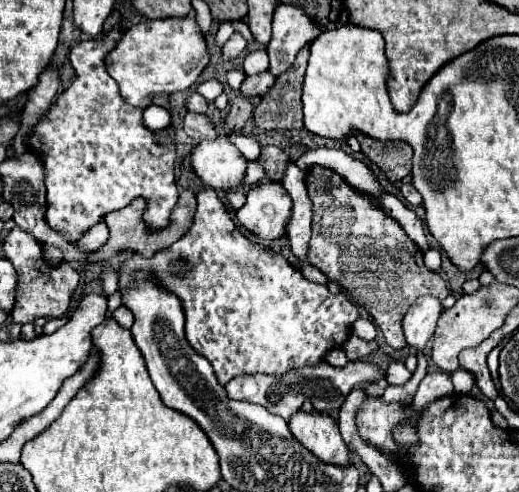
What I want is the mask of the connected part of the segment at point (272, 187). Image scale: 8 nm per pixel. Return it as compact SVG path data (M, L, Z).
M268 181L252 185L246 203L236 211L238 221L262 239L278 239L286 233L290 197L280 183Z

